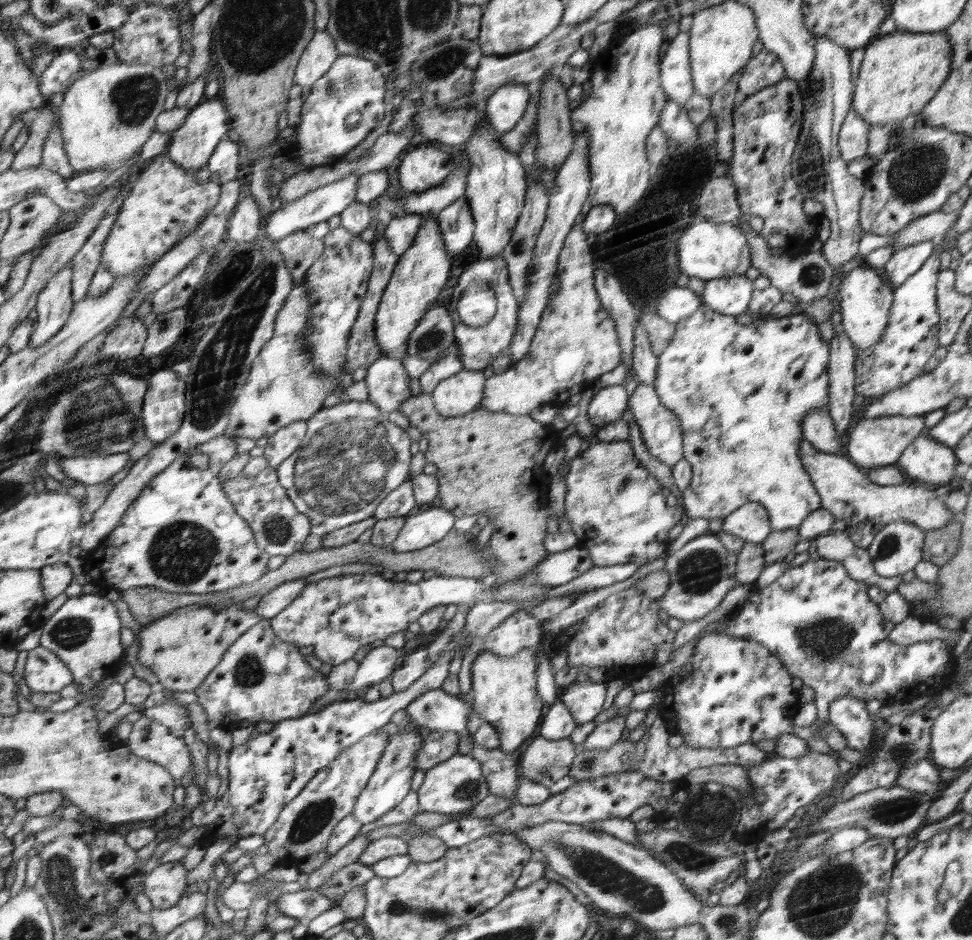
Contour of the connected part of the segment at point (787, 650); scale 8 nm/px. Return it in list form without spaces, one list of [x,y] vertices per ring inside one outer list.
[[[813,555],[802,566],[789,568],[770,586],[754,592],[737,610],[738,614],[729,617],[721,629],[718,629],[717,623],[714,622],[711,627],[702,629],[692,641],[696,646],[704,634],[719,631],[763,643],[773,655],[782,660],[791,675],[802,679],[803,684],[814,692],[818,713],[816,721],[819,724],[821,722],[821,730],[826,730],[829,728],[832,701],[838,697],[849,696],[864,701],[876,698],[884,705],[891,702],[910,703],[922,696],[938,695],[945,688],[954,686],[954,671],[949,669],[954,657],[947,643],[942,639],[932,639],[904,646],[890,641],[888,634],[895,624],[884,619],[878,606],[879,604],[870,600],[868,586],[851,578],[842,562]]]

